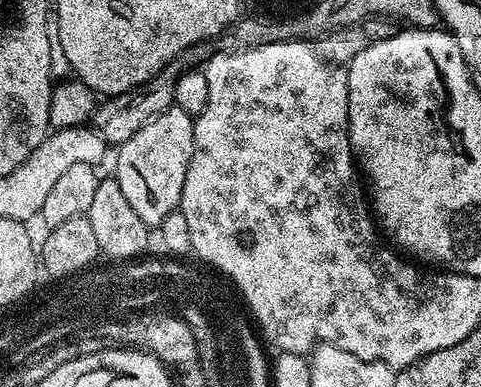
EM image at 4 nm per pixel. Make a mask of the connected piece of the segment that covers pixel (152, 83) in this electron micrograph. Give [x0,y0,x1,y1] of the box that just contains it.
[92,40,219,144]

